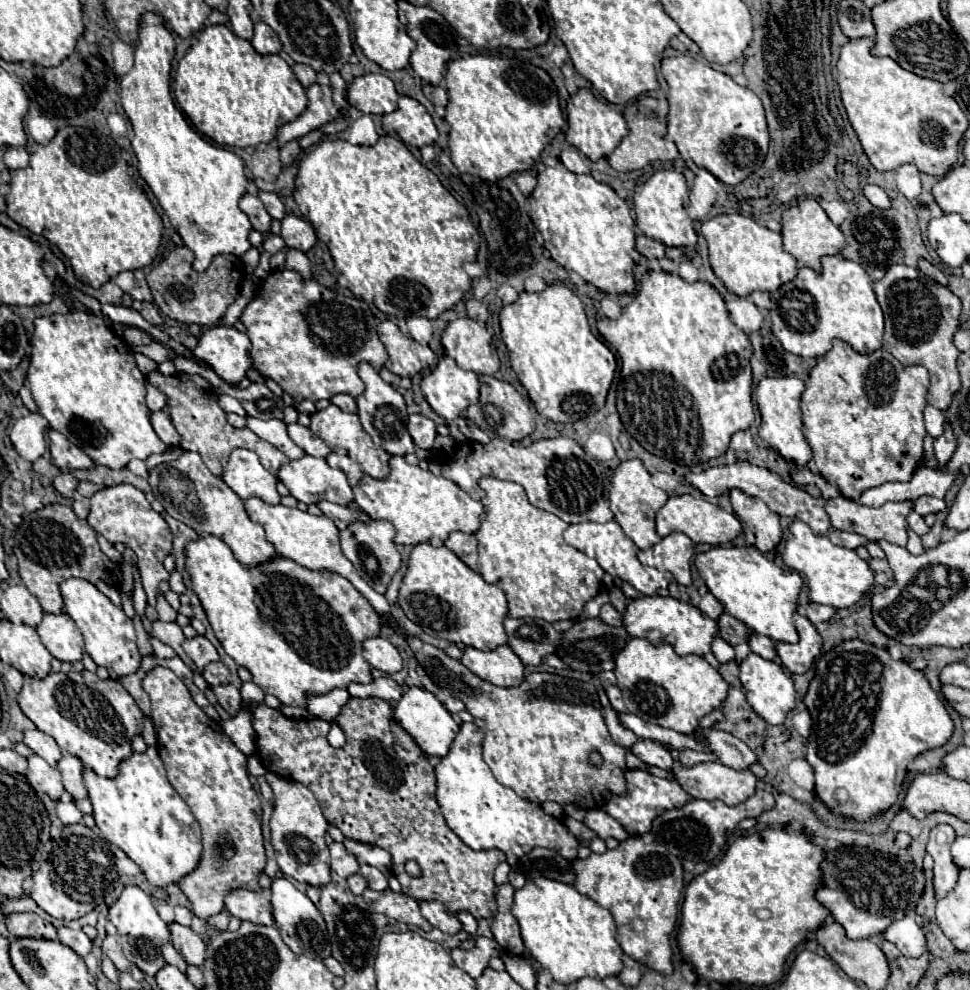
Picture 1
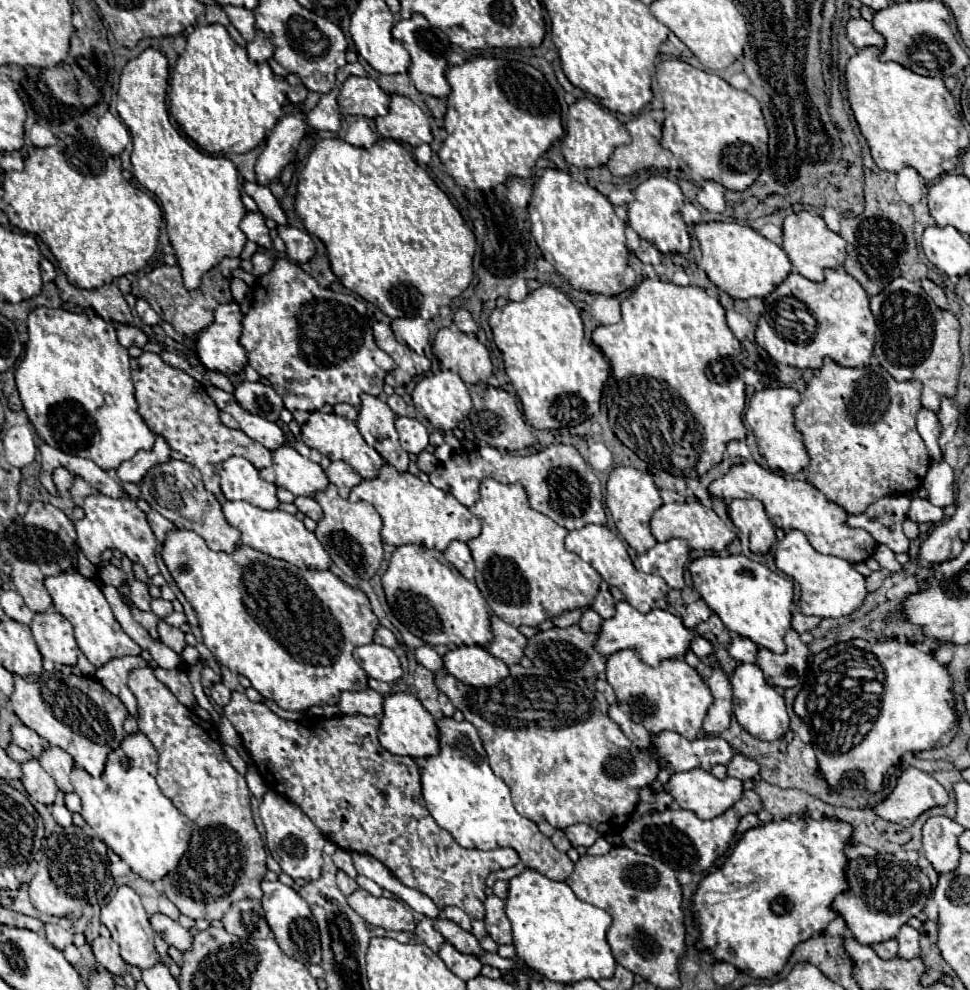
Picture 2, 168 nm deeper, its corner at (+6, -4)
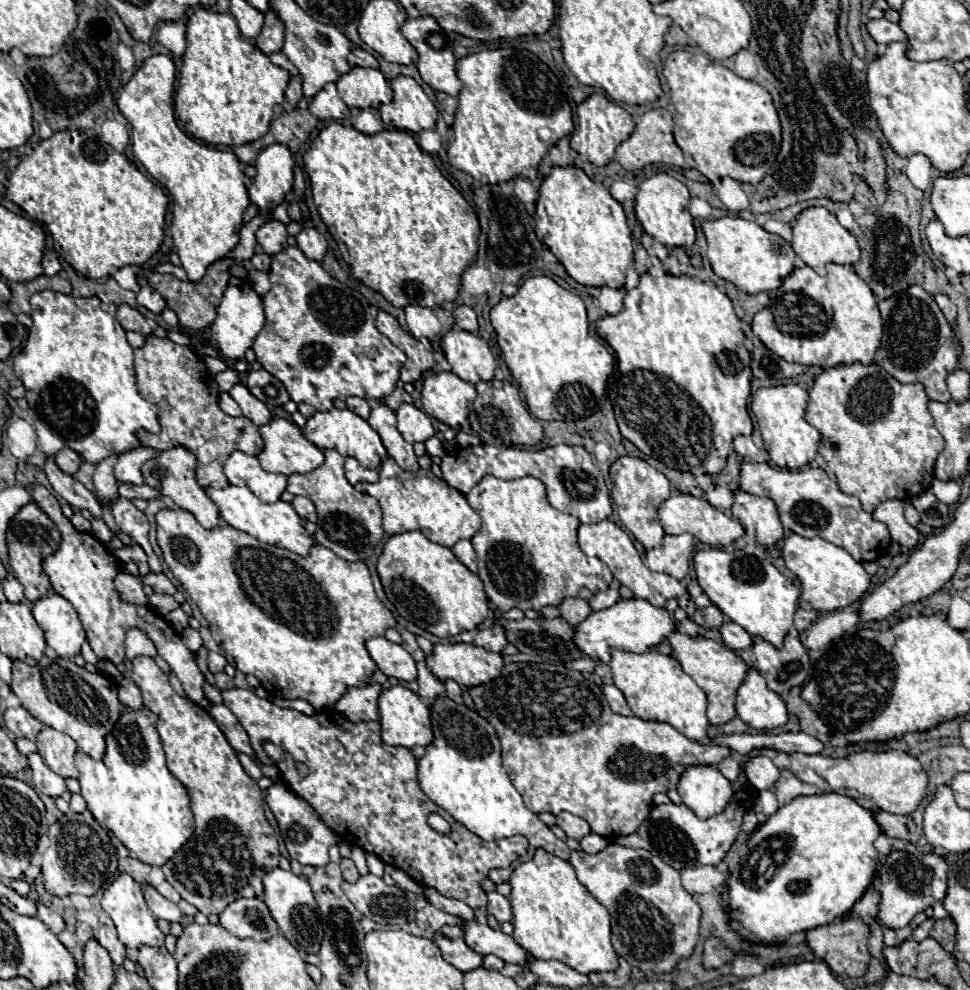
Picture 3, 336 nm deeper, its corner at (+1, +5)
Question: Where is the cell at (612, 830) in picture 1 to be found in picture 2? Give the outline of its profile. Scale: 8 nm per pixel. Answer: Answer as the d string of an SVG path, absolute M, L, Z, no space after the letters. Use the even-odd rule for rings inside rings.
M583 823L565 827L563 833L565 833L565 837L569 839L569 843L571 843L573 847L579 847L579 845L591 847L591 845L599 839L599 833L597 833L595 829L591 829L589 825L583 825Z

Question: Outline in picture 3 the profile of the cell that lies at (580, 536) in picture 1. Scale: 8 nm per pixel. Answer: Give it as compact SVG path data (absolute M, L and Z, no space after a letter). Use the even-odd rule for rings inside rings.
M602 520L598 524L580 524L578 526L578 542L580 542L580 548L588 556L596 556L604 564L608 564L608 568L614 574L614 578L620 580L620 584L624 584L626 588L630 588L636 598L648 600L652 606L662 608L668 598L678 598L678 596L682 596L686 592L682 588L682 584L676 582L672 576L654 572L648 566L644 566L638 550L634 548L634 544L630 540L630 536L620 526L616 526L610 520Z

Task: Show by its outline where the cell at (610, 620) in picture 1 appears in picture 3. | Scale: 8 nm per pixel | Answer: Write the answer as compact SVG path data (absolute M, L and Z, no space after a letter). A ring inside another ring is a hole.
M568 598L564 600L564 604L560 604L560 612L562 612L562 618L566 618L572 626L578 626L592 614L592 608L582 598Z

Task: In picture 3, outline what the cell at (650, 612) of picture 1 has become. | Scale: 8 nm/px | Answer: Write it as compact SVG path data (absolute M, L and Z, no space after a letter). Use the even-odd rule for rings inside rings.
M622 598L612 608L592 612L592 616L584 620L584 624L578 624L574 632L574 640L576 640L576 646L586 656L608 664L610 648L620 648L620 650L628 650L634 654L642 654L658 646L672 632L676 632L676 626L678 626L676 620L666 608L654 608L650 602L640 600L640 598Z

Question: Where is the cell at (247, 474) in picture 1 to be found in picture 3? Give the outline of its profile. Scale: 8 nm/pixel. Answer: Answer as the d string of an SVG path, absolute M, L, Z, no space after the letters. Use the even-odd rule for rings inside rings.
M232 452L224 464L224 474L230 484L250 488L262 502L278 502L286 490L284 474L270 474L260 468L256 456L244 452Z

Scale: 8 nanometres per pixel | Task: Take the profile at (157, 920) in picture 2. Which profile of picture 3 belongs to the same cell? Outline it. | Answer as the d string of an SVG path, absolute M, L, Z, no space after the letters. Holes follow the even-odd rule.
M148 886L146 890L144 890L144 898L146 898L146 904L148 904L148 908L152 910L152 914L156 916L156 918L160 918L160 920L166 920L166 922L182 922L182 918L184 918L184 914L180 912L180 908L174 904L174 902L170 902L170 900L166 900L162 894L158 894L156 892L156 888L152 888L152 886Z

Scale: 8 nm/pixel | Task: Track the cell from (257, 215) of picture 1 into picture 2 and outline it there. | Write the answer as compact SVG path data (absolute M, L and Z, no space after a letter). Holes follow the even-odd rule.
M247 213L241 221L241 231L247 235L249 241L257 243L259 247L265 247L265 249L271 249L273 243L271 243L271 235L269 235L269 229L265 225L265 219L261 213Z

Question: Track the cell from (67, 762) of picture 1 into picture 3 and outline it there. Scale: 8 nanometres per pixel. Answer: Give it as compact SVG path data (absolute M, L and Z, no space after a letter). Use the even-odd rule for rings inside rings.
M42 728L38 734L38 754L42 760L62 778L78 778L78 770L74 766L76 742L54 728Z

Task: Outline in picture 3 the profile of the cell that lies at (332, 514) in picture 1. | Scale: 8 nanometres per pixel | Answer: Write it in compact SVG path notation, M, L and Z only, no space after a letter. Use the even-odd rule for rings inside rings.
M294 496L292 506L294 506L294 510L296 510L302 518L306 518L306 520L310 520L310 522L316 522L316 520L318 520L316 508L314 508L314 504L312 504L312 500L310 500L310 498L304 498L304 496Z

